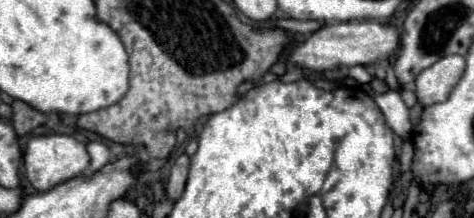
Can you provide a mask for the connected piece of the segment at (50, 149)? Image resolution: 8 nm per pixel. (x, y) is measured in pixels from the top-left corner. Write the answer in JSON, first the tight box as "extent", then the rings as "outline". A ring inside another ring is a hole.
{"extent":[23,134,89,191],"outline":[[[65,134],[33,135],[25,147],[23,163],[25,173],[31,185],[39,191],[49,191],[51,187],[65,183],[69,179],[81,177],[89,169],[89,153],[85,143],[79,143],[75,137]]]}

